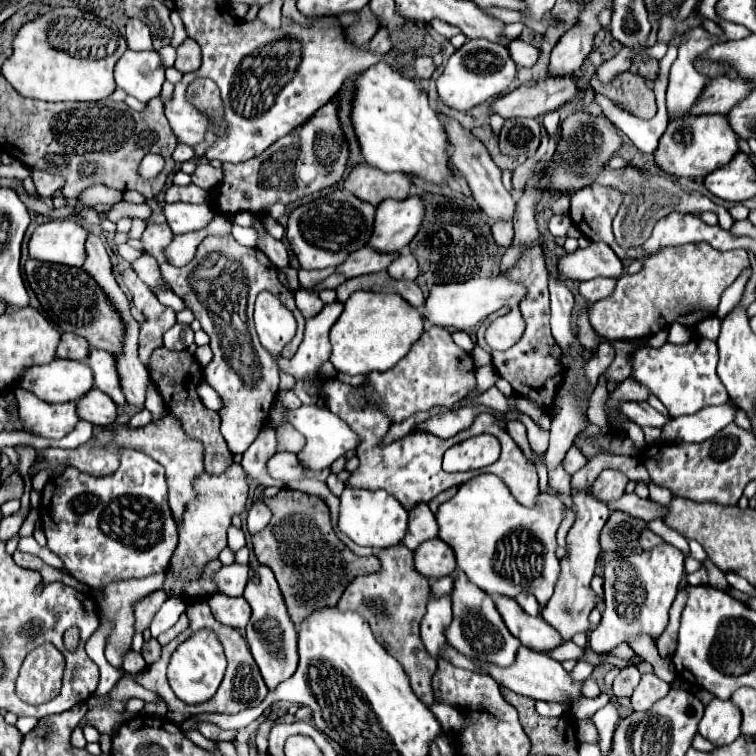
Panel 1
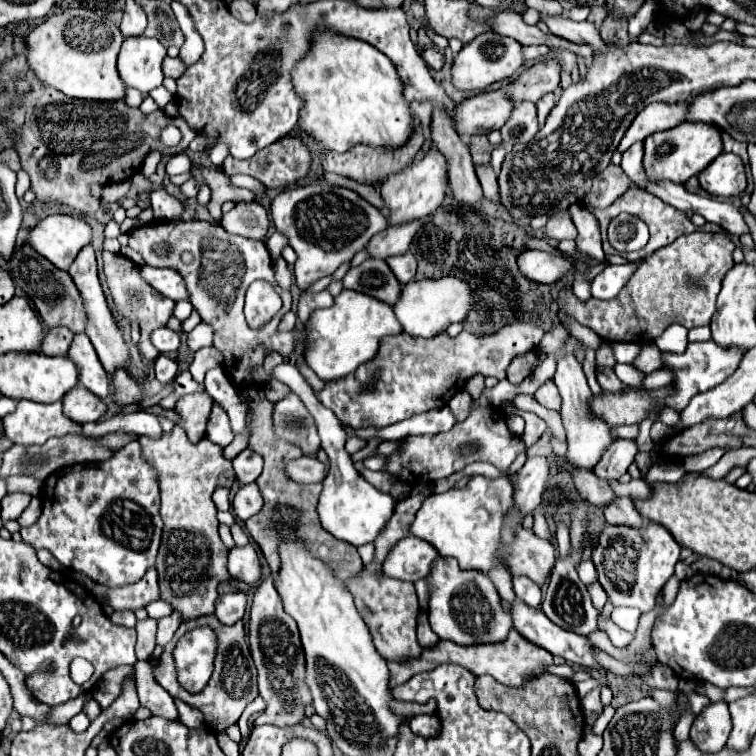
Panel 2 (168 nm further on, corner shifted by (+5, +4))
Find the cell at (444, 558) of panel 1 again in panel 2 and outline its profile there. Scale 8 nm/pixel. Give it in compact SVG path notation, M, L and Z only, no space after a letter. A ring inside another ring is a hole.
M410 535L388 553L382 569L388 577L402 579L402 581L418 581L430 575L434 559L438 559L438 551L428 545L428 541L420 541L418 537Z

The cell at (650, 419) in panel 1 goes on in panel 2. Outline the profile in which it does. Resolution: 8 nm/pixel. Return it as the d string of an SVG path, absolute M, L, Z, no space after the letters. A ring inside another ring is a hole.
M598 369L596 371L596 377L598 377L598 383L604 391L608 393L622 393L626 389L626 385L614 375L614 369Z

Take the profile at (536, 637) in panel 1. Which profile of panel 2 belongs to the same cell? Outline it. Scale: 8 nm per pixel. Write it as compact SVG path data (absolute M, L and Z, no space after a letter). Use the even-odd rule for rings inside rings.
M512 601L510 605L504 605L504 611L508 611L508 615L512 617L512 627L524 637L528 639L530 643L534 645L540 645L542 649L548 649L552 655L560 655L564 657L568 663L576 663L576 665L584 665L584 667L590 667L590 669L600 669L600 665L596 665L596 661L592 659L590 655L590 649L592 645L588 643L586 637L578 635L578 633L572 633L572 631L566 631L566 629L560 629L558 625L554 625L540 609L534 609L534 607L528 607L526 603L522 601Z

